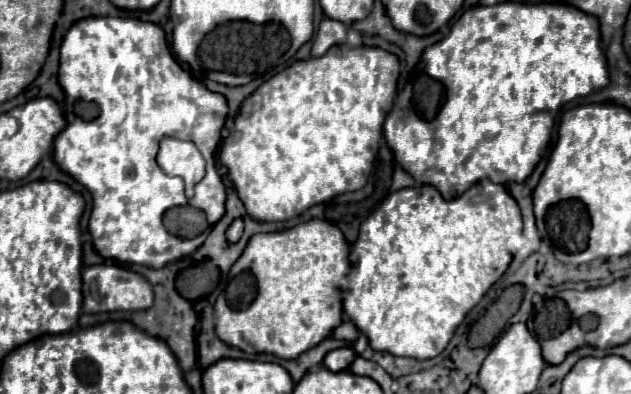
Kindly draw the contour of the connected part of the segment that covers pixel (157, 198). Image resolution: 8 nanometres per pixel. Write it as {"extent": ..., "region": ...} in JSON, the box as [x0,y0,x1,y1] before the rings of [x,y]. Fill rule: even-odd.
{"extent":[53,16,227,268],"region":[[[111,16],[83,18],[69,28],[61,44],[59,84],[65,92],[67,126],[55,138],[53,156],[59,168],[71,174],[93,196],[89,232],[93,236],[95,250],[107,260],[117,260],[121,264],[139,264],[149,268],[163,268],[175,260],[193,254],[207,236],[207,232],[201,234],[207,228],[207,222],[211,230],[225,214],[225,186],[215,168],[215,150],[221,140],[221,130],[227,118],[225,96],[207,90],[201,82],[193,80],[191,74],[185,72],[175,62],[165,32],[157,24],[135,20],[135,18],[111,18]],[[73,108],[81,116],[85,114],[85,118],[93,118],[93,120],[79,118],[73,112]],[[163,136],[173,136],[173,138],[183,138],[193,142],[201,150],[207,162],[207,174],[197,184],[197,194],[191,198],[191,202],[185,198],[183,180],[165,176],[155,162],[159,142]]]}

